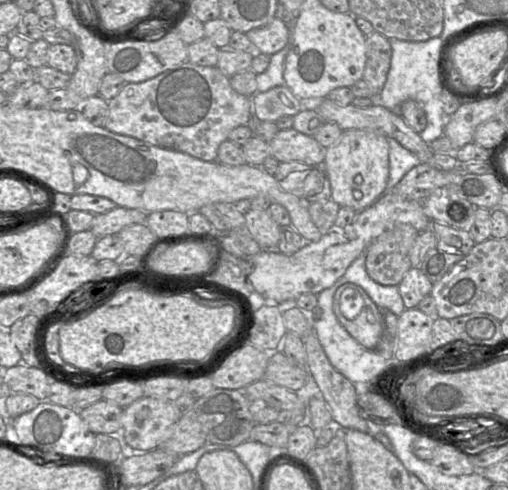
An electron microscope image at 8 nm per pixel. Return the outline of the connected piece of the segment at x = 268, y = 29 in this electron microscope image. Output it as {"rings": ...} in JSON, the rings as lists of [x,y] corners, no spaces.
{"rings":[[[277,18],[246,33],[255,53],[273,55],[289,43],[289,26]]]}

